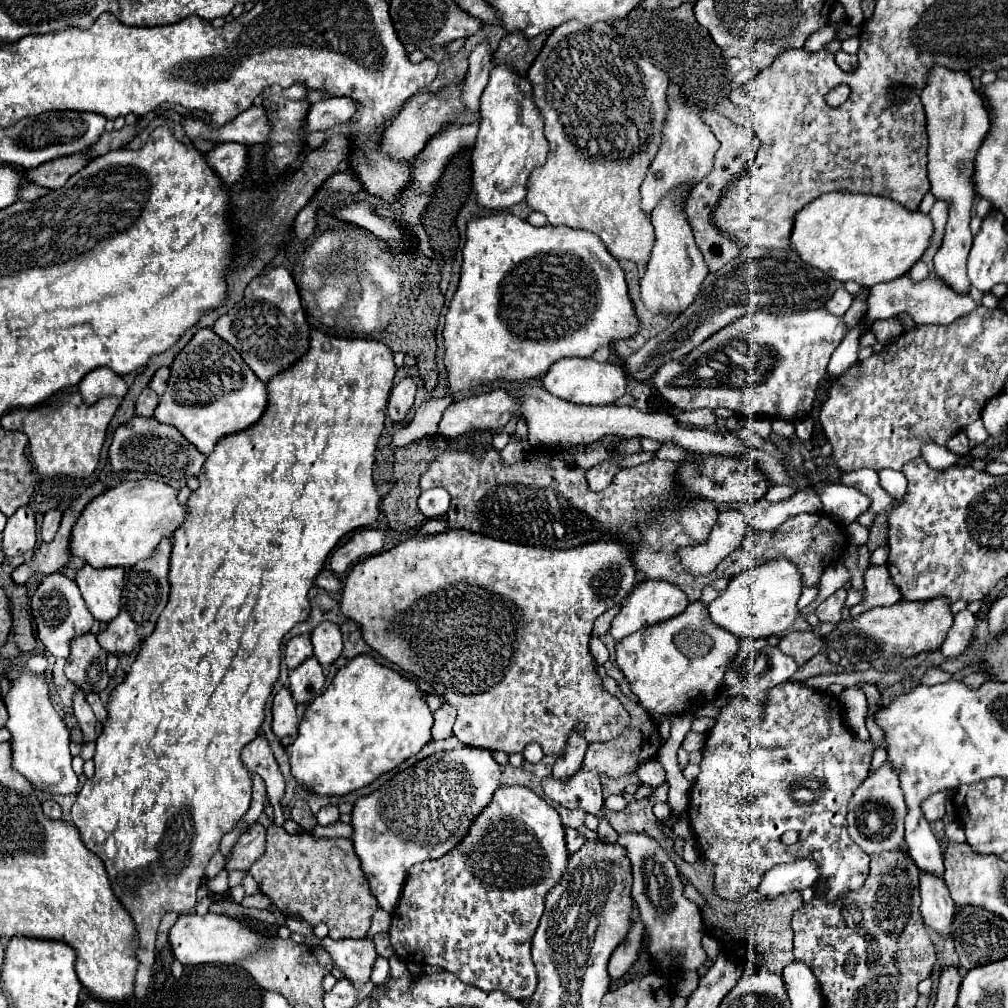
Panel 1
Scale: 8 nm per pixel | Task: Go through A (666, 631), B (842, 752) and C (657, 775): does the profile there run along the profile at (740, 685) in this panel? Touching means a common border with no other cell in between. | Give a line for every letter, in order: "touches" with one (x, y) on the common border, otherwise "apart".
A: touches (727, 666)
B: touches (778, 685)
C: apart

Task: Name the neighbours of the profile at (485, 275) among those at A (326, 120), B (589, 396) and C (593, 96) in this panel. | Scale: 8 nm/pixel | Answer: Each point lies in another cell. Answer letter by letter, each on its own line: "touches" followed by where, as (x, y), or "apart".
A: apart
B: touches (562, 360)
C: touches (588, 232)

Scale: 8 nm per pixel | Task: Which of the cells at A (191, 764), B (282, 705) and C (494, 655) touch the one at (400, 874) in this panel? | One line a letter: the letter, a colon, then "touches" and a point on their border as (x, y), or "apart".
A: apart
B: apart
C: touches (478, 747)

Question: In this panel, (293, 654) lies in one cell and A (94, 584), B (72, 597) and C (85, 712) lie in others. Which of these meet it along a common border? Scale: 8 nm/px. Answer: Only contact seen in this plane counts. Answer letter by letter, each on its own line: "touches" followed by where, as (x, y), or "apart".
A: apart
B: apart
C: apart

